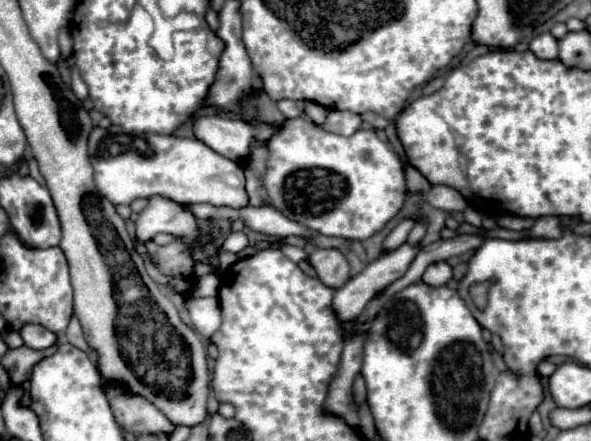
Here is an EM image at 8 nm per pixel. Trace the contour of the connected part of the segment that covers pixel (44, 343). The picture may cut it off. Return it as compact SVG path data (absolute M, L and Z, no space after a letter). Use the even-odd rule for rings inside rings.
M30 323L30 325L22 325L22 329L18 329L18 333L24 339L24 345L32 347L32 349L46 349L56 341L56 333L48 331L42 325Z

